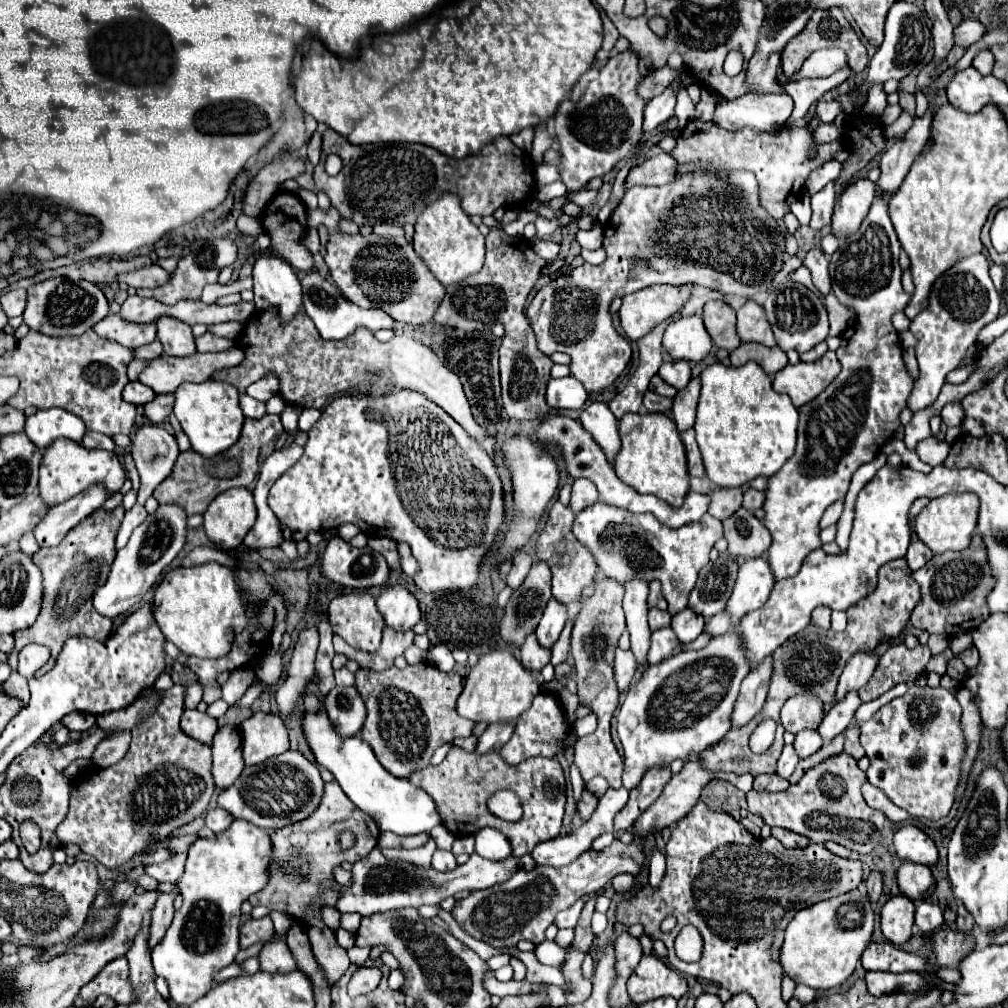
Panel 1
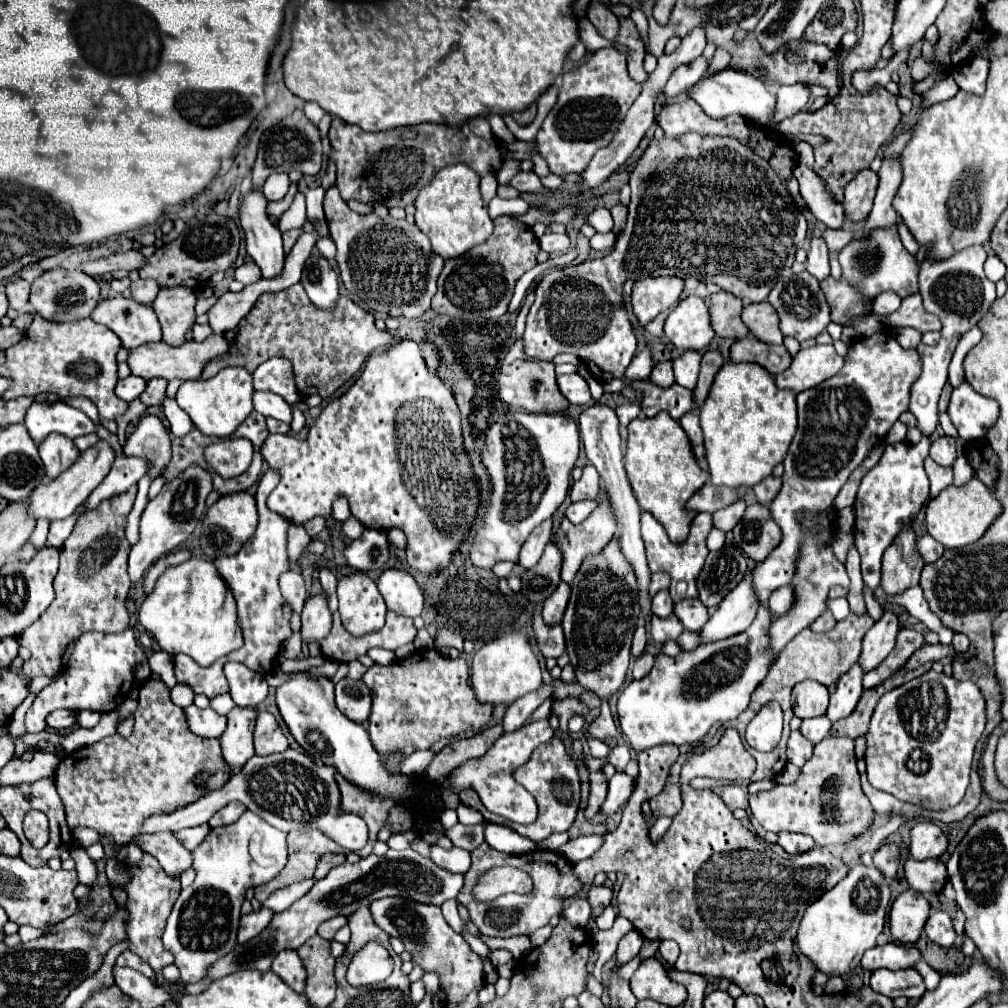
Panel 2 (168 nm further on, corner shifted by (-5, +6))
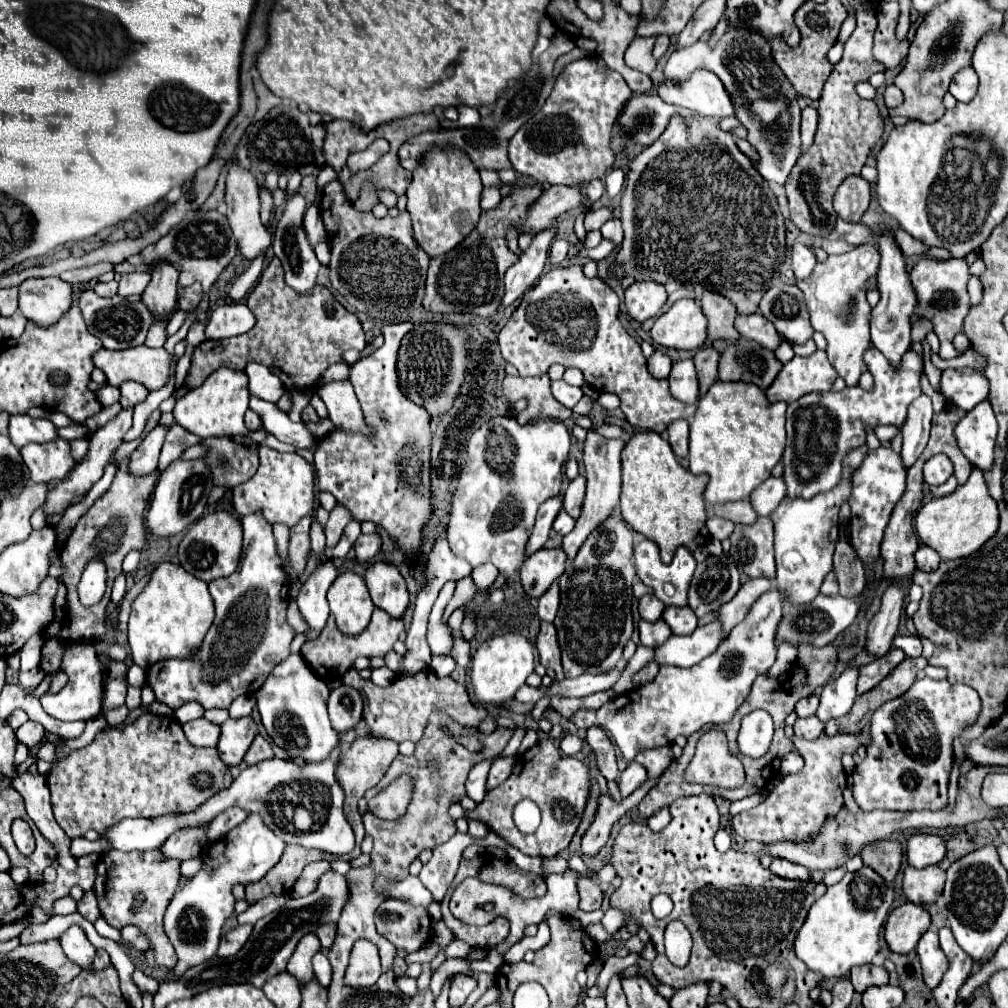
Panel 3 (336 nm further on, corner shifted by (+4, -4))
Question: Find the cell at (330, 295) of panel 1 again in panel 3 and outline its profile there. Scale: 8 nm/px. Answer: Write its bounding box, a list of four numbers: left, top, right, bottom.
[272,193,320,295]

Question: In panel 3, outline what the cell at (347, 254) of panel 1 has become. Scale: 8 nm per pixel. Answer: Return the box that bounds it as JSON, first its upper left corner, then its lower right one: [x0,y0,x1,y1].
[320,181,430,323]

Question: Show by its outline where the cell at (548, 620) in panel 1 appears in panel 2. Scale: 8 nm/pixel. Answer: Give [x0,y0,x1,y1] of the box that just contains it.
[543,581,569,625]

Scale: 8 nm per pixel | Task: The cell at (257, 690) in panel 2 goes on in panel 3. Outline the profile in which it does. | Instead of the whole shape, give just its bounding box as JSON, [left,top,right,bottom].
[228,695,256,719]

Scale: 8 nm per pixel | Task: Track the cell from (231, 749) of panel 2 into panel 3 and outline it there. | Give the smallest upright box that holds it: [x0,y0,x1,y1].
[218,717,258,767]

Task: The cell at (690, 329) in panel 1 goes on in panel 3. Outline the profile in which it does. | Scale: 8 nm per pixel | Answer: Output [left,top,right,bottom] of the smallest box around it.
[650,299,706,351]

